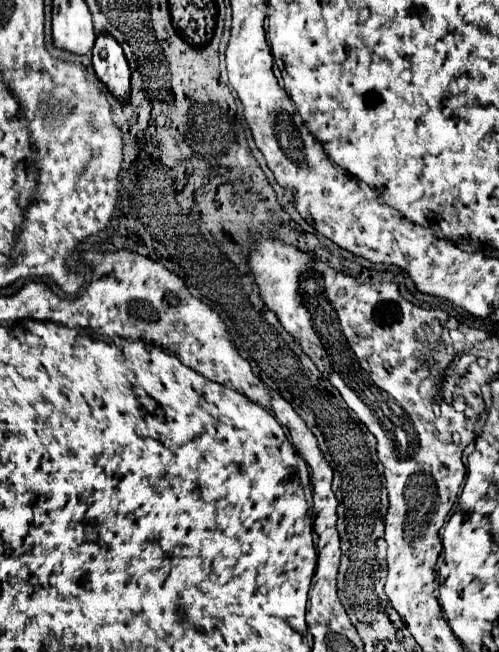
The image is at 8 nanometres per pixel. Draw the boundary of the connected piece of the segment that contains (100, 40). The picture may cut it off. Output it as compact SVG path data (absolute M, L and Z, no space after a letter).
M109 32L97 34L93 46L93 68L97 78L117 100L129 98L131 72L127 66L127 58L123 56L123 48L119 46L119 42Z

